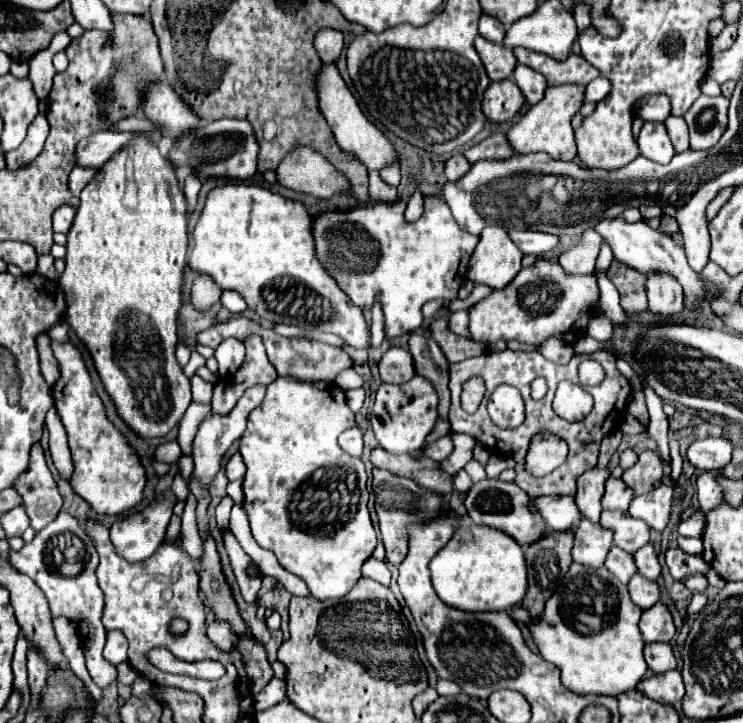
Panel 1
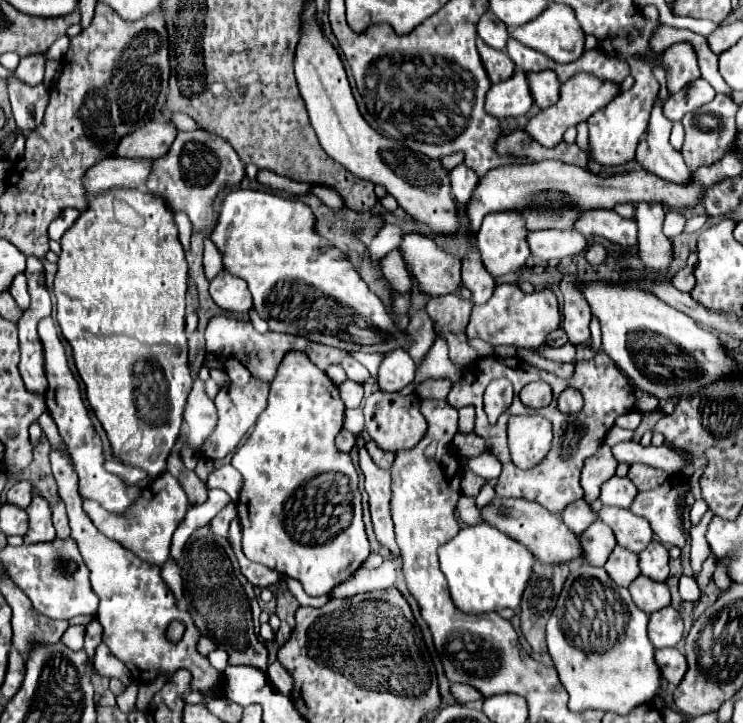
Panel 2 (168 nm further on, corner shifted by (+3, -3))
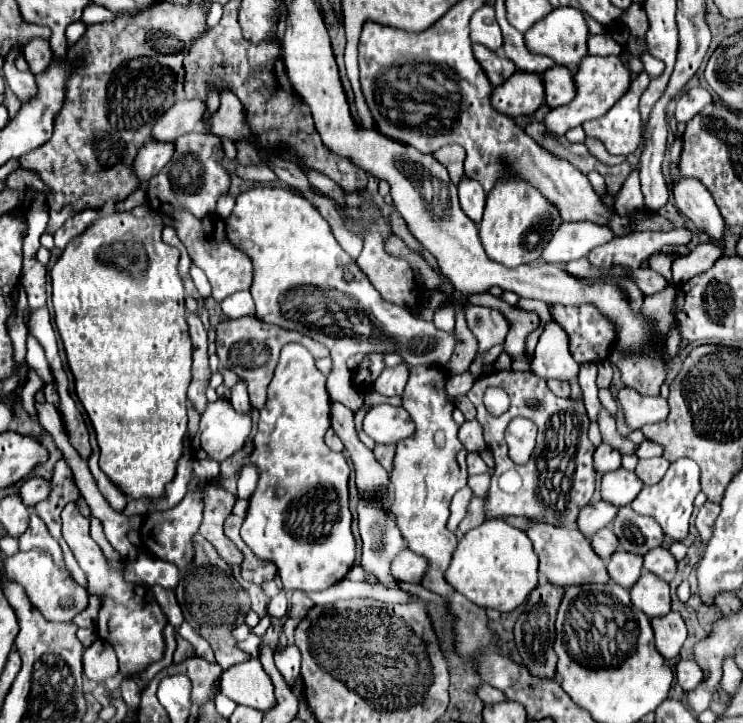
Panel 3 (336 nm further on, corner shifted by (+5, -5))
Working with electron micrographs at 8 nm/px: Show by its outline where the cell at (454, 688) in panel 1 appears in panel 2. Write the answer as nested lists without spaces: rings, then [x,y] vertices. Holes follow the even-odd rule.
[[[451,683],[449,691],[451,691],[451,695],[453,695],[453,699],[455,699],[457,703],[469,703],[469,701],[481,699],[481,693],[477,693],[473,687],[461,685],[461,683]]]

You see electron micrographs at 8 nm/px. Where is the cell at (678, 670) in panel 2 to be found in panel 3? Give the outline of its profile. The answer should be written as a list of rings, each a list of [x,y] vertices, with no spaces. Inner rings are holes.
[[[693,659],[679,661],[679,665],[677,665],[677,681],[685,691],[695,689],[703,679],[705,679],[705,673],[697,665],[697,661],[693,661]]]

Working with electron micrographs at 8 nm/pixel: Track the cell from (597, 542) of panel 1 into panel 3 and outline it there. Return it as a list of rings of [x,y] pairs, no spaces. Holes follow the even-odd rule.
[[[605,527],[605,529],[601,529],[599,533],[595,533],[595,535],[591,537],[591,545],[593,545],[595,553],[597,553],[603,561],[609,561],[611,553],[615,553],[617,547],[619,547],[619,539],[615,537],[615,533],[613,533],[611,527]]]

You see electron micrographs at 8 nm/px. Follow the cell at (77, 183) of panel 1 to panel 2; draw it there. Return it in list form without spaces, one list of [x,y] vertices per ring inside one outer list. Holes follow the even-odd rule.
[[[103,159],[81,177],[87,195],[99,195],[111,187],[143,189],[153,161],[149,159]]]

